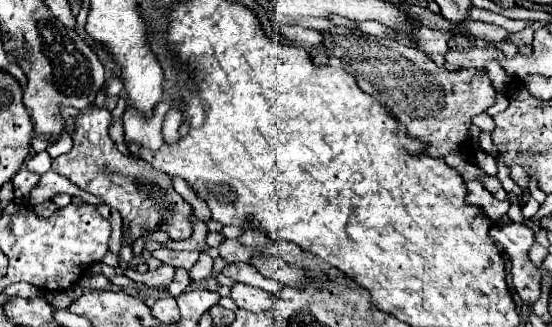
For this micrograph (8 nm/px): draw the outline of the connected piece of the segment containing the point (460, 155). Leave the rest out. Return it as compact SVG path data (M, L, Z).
M334 28L330 32L324 32L324 50L328 54L328 64L330 66L340 66L346 72L350 72L356 80L358 86L370 94L370 96L390 96L388 100L392 102L392 114L408 128L408 134L412 138L418 138L430 146L430 156L440 156L446 160L446 164L464 178L464 182L478 180L494 198L498 200L508 200L508 194L504 192L500 180L496 176L488 176L482 172L472 160L470 160L470 142L468 140L468 126L472 116L486 112L490 106L496 104L498 90L494 88L490 76L486 70L456 70L448 72L442 66L436 66L424 52L406 48L398 42L390 42L384 38L376 36L364 36L360 32L350 32L348 28Z

